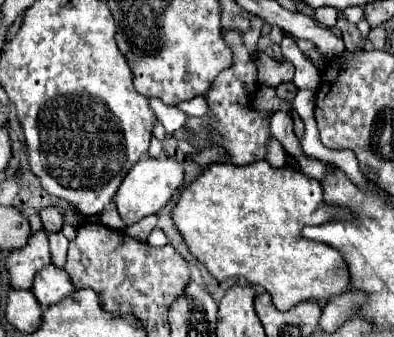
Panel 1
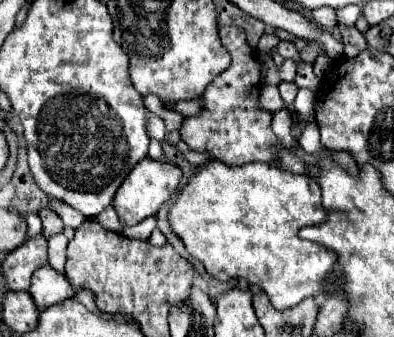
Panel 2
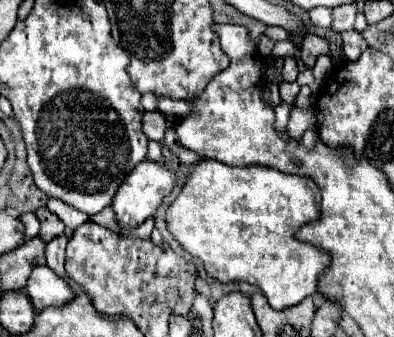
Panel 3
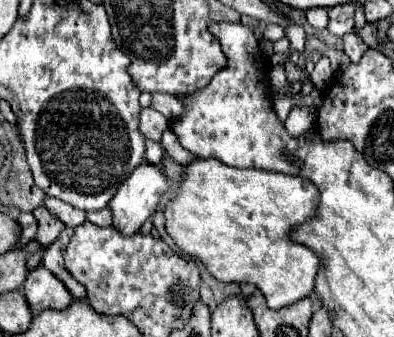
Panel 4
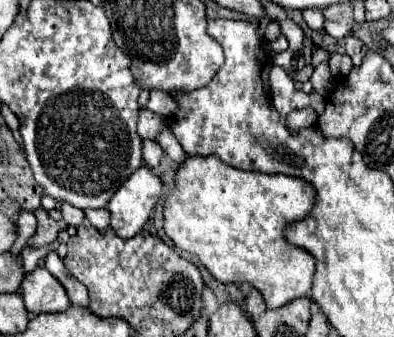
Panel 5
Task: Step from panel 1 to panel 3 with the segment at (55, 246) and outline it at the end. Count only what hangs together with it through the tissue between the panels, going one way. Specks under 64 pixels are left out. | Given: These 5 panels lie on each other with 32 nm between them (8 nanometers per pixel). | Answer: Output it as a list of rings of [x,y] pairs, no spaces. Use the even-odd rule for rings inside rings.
[[[60,234],[56,238],[52,238],[46,246],[46,264],[48,268],[52,268],[58,276],[68,278],[66,270],[64,270],[64,254],[66,254],[66,238]]]

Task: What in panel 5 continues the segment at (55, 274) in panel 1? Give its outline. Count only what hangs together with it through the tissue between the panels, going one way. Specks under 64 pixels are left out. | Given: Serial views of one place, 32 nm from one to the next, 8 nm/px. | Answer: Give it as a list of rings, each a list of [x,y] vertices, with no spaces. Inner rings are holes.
[[[36,268],[22,282],[22,298],[30,314],[62,312],[70,306],[64,286],[46,270]]]

